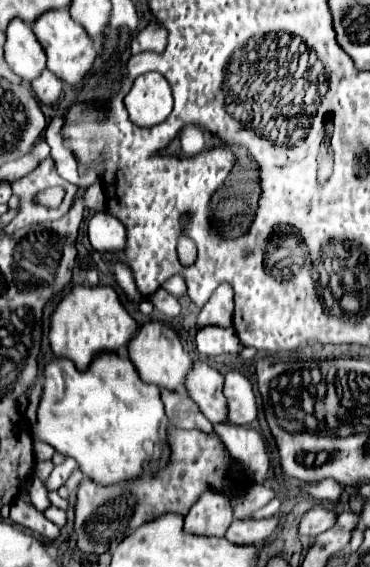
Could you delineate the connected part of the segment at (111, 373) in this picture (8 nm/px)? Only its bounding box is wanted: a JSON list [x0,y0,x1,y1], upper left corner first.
[31,353,169,485]

